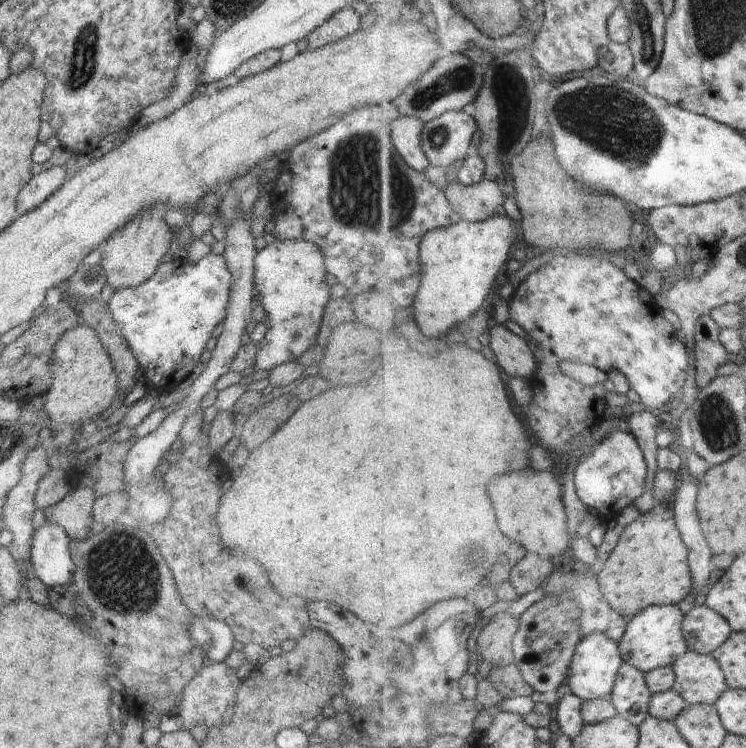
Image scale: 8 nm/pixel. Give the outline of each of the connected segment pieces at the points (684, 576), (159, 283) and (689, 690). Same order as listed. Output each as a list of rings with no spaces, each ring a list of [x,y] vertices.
[[[659,502],[630,523],[620,536],[618,548],[611,552],[612,558],[600,580],[602,592],[611,600],[617,614],[634,618],[654,604],[680,604],[694,590],[688,558],[690,548],[682,540],[674,510],[668,504]]]
[[[211,252],[197,263],[182,258],[162,262],[146,282],[118,289],[107,300],[108,310],[142,370],[141,377],[153,392],[169,394],[193,371],[200,369],[206,342],[212,337],[214,328],[226,318],[230,291],[231,274],[225,258]]]
[[[690,649],[673,666],[677,674],[674,688],[688,704],[715,705],[730,689],[725,669],[717,657]]]

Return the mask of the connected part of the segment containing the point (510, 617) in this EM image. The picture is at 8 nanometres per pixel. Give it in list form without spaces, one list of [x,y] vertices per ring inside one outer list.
[[[510,612],[498,614],[498,618],[484,628],[480,638],[480,660],[494,662],[496,667],[506,667],[515,662],[514,643],[521,630],[521,617]]]

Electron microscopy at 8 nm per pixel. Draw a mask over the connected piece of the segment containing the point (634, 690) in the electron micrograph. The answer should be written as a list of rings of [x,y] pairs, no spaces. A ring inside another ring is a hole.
[[[624,662],[611,697],[619,714],[641,727],[651,715],[653,696],[647,673],[635,664]]]

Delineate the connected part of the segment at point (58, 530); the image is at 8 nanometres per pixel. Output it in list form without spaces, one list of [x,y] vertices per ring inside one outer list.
[[[46,521],[31,538],[32,575],[48,588],[66,586],[73,579],[75,564],[71,557],[70,538],[61,526]]]

